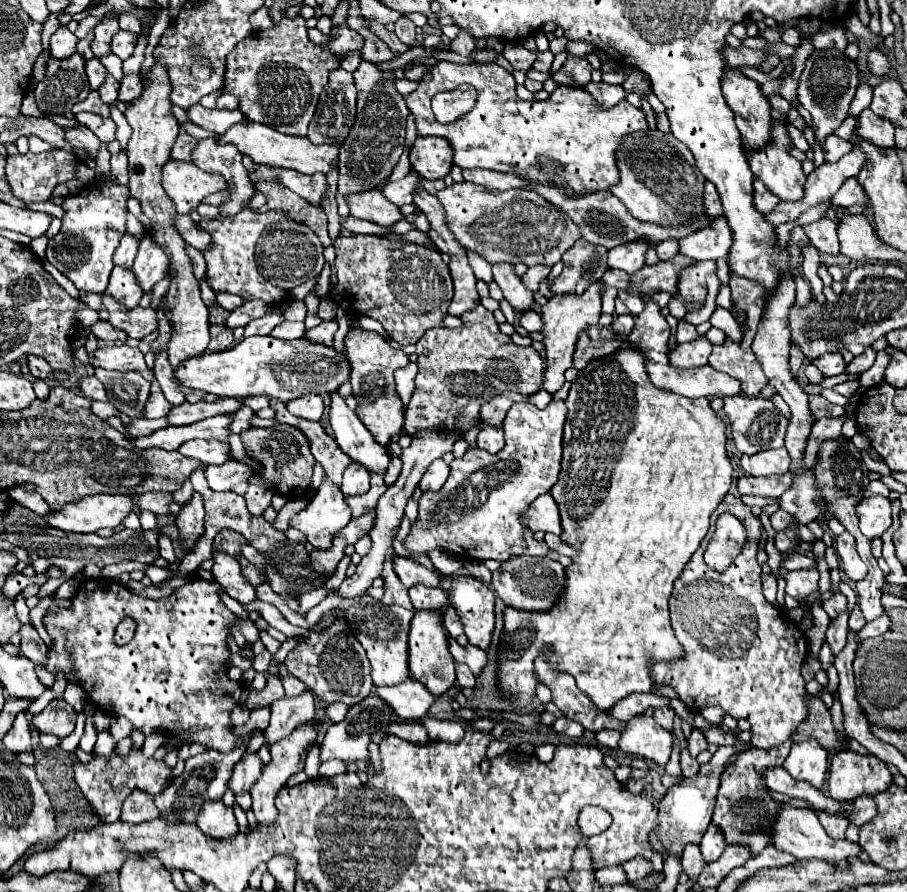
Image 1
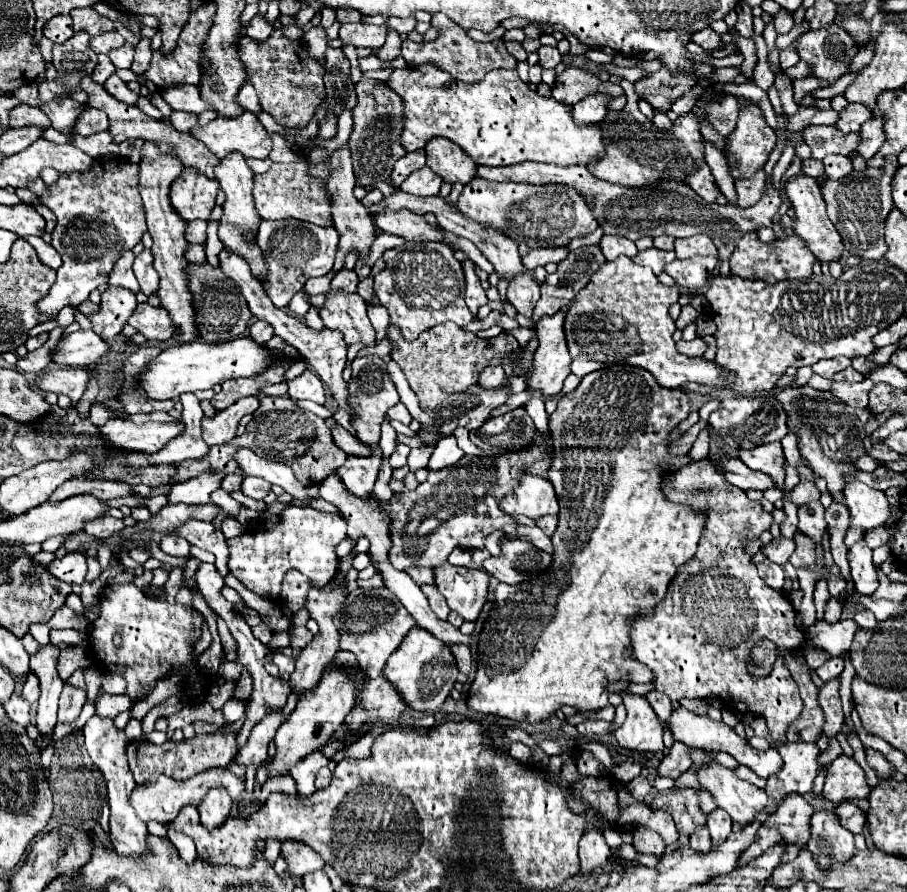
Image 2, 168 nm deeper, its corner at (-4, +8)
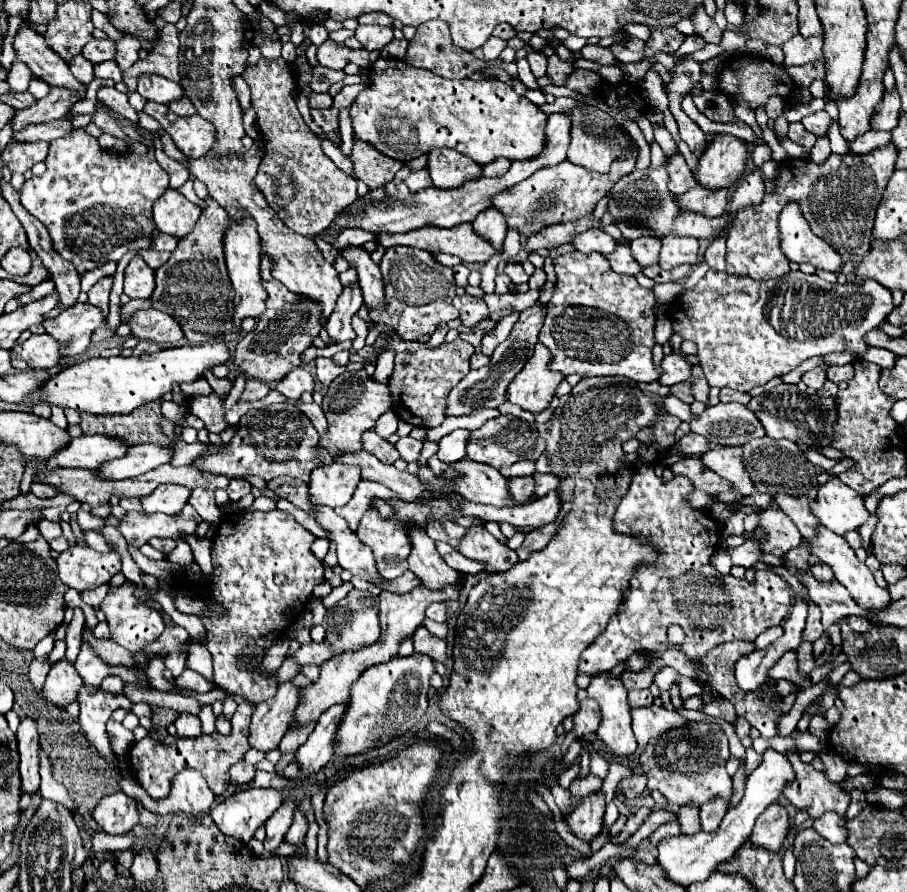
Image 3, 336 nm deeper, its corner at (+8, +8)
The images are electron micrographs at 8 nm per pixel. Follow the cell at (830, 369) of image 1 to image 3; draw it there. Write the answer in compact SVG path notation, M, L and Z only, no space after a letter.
M818 366L818 368L810 370L810 372L804 372L804 374L802 374L802 382L804 382L808 388L820 390L820 388L824 386L824 382L826 382L826 372Z

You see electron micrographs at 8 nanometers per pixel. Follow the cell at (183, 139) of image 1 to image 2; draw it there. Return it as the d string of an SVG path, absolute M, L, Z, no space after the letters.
M174 112L170 116L170 122L176 130L180 132L188 132L192 128L198 128L198 126L206 126L208 122L212 122L216 118L216 112L204 112L200 116L194 116L194 114L188 114L188 112Z

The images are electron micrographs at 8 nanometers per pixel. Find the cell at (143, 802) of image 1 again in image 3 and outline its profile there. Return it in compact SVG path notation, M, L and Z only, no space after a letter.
M124 792L106 796L92 810L92 820L108 834L122 836L128 834L140 820L138 808L130 796Z

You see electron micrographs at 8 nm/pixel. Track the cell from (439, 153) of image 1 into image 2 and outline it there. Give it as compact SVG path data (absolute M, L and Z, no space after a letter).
M432 138L426 144L426 166L450 184L466 184L476 176L476 164L470 160L470 156L446 138Z

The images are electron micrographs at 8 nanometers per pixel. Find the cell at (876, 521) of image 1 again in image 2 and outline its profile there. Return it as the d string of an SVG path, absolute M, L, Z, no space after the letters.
M858 480L846 484L844 504L850 510L850 526L844 538L847 548L862 539L868 530L886 526L890 518L890 504L886 500L886 494Z

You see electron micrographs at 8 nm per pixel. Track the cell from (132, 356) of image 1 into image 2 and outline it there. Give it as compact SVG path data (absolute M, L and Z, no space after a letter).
M78 330L56 346L58 354L52 358L58 366L96 366L112 350L110 344L92 330Z

